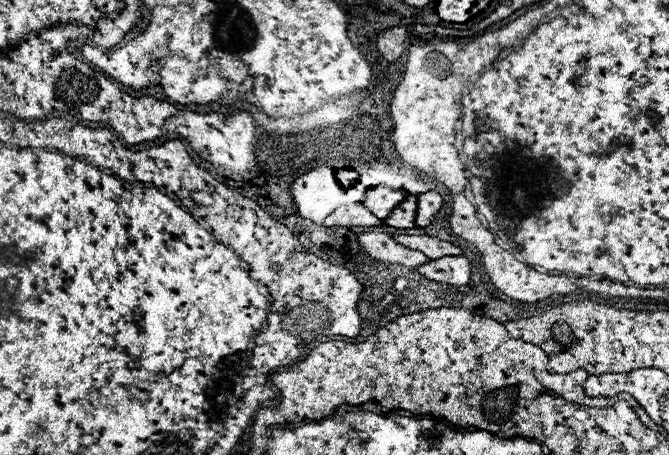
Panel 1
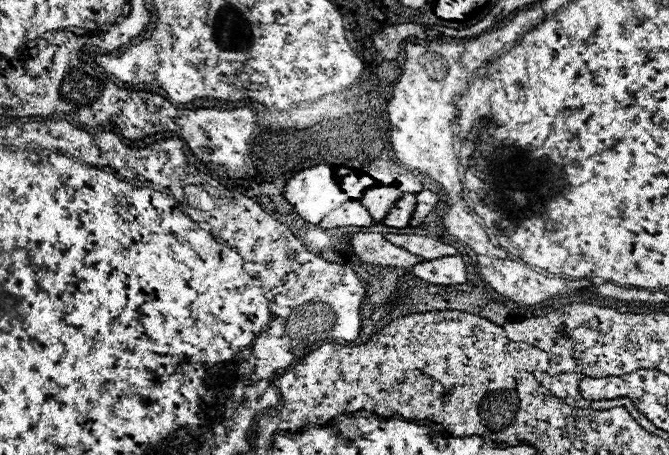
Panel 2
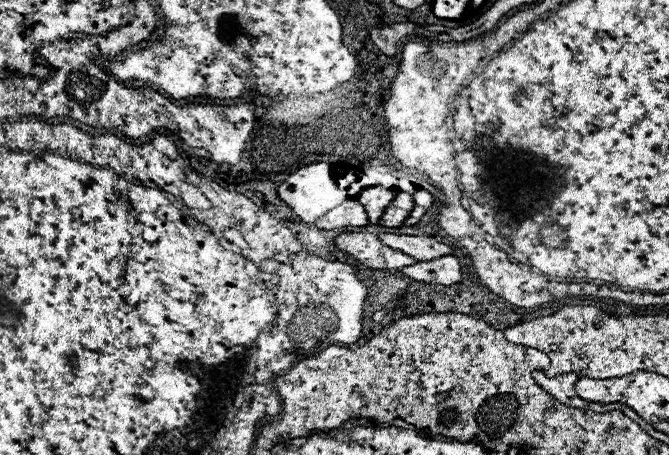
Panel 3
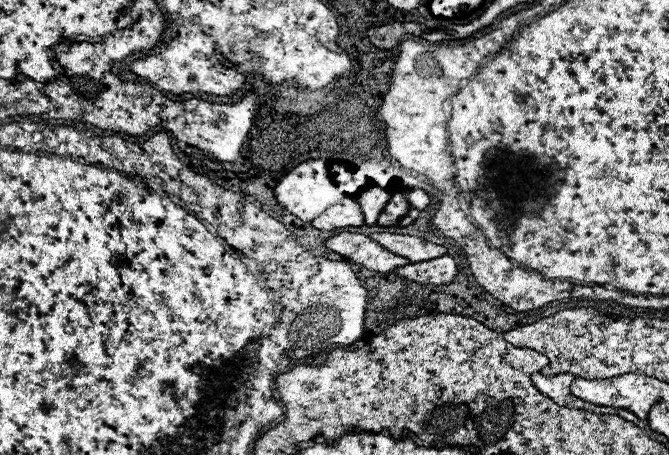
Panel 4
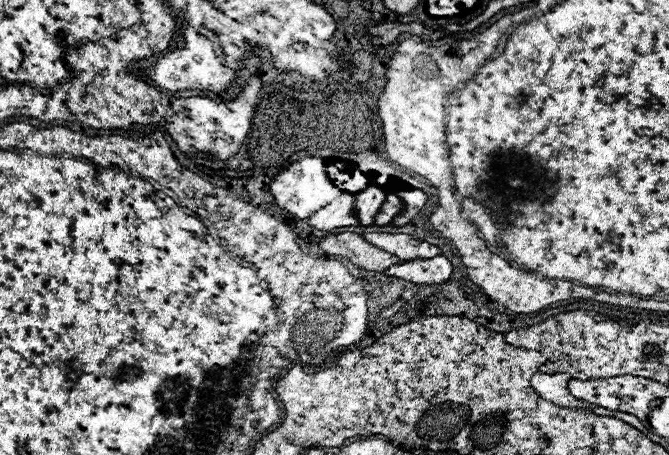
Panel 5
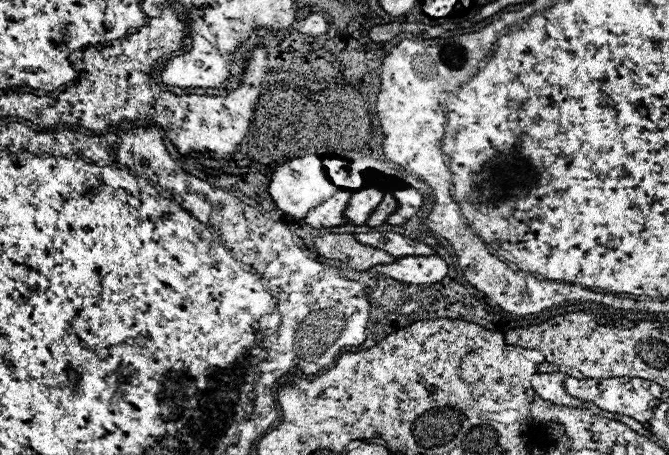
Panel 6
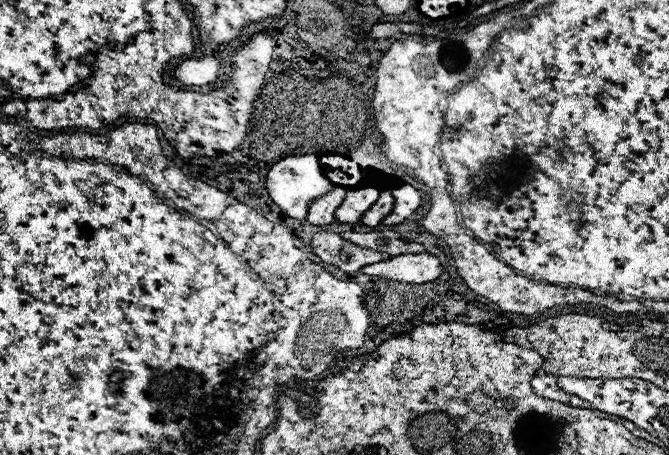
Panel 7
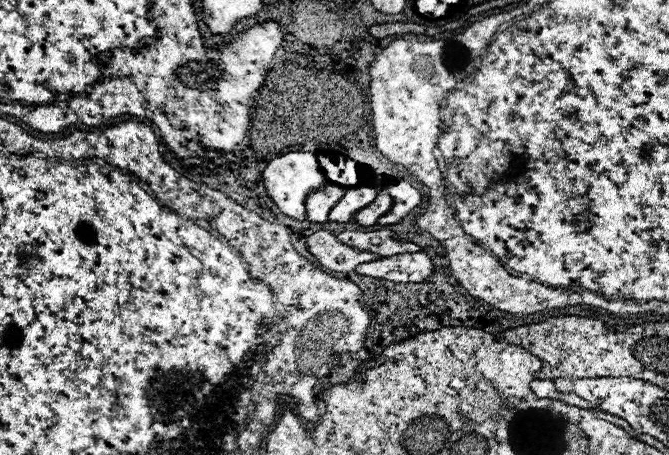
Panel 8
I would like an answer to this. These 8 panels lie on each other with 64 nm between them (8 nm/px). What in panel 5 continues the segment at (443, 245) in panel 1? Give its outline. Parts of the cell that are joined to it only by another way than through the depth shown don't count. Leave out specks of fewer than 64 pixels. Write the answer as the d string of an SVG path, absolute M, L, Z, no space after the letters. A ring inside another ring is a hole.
M372 232L364 234L364 240L370 244L376 244L378 248L398 256L400 260L414 260L418 256L438 256L440 248L432 246L428 242L414 242L408 234L388 234L388 232Z

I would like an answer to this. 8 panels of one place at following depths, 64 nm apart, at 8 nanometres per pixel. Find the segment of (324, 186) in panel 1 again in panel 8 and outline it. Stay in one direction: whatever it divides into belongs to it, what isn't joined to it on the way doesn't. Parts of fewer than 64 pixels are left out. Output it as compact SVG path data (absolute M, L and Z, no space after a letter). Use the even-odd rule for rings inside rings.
M296 150L296 152L288 152L288 154L282 154L274 160L270 160L266 164L266 170L262 172L262 180L264 180L264 186L268 190L268 196L274 200L274 204L290 218L296 218L296 220L306 220L306 206L304 206L304 200L310 192L318 190L318 188L324 188L324 184L328 182L320 170L320 164L316 160L316 154L312 152L302 152L302 150Z

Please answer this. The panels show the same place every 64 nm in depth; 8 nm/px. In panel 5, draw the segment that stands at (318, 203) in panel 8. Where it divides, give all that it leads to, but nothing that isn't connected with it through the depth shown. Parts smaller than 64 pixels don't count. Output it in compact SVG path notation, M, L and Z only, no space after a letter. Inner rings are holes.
M340 194L336 200L314 212L306 220L316 230L334 230L342 226L358 226L358 218L354 216L354 196L352 194Z

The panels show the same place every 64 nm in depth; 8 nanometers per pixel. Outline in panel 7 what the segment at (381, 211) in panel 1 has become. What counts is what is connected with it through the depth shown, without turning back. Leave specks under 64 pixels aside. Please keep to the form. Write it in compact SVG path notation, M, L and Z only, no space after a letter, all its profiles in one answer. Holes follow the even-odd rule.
M350 188L346 192L344 202L334 212L336 222L342 222L342 224L360 222L362 212L366 212L366 208L370 208L370 204L378 200L378 196L380 196L380 190L376 188Z

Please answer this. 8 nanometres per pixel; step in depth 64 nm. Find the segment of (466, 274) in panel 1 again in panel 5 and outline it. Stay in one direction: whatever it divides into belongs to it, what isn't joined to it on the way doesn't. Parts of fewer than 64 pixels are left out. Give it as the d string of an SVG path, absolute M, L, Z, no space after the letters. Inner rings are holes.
M434 256L426 260L418 258L390 266L384 270L384 274L410 280L414 284L440 284L452 276L452 264L444 256Z

